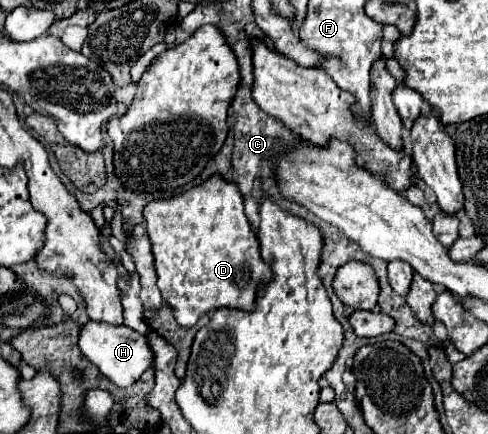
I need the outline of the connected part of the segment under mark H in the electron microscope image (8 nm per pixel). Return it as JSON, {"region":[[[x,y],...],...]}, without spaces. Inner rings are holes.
{"region":[[[89,321],[81,329],[79,349],[117,387],[133,385],[143,375],[143,371],[147,371],[153,365],[153,359],[155,359],[147,337],[139,335],[137,331],[133,331],[129,327],[111,327],[109,323],[95,323],[95,321]]]}

